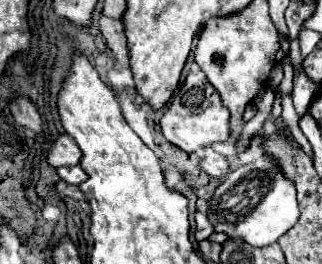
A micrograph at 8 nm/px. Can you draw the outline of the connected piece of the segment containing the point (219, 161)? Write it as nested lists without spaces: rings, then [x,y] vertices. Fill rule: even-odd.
[[[205,148],[205,156],[201,160],[201,168],[211,176],[211,178],[225,178],[229,174],[229,164],[227,158],[217,154],[213,148]]]

